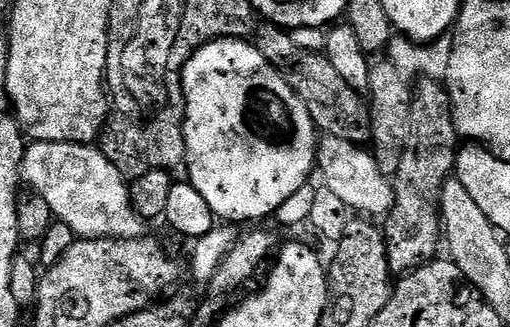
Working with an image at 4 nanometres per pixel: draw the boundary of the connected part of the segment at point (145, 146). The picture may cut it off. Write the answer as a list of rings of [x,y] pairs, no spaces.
[[[176,69],[168,71],[168,96],[162,103],[154,103],[150,113],[144,113],[140,103],[124,88],[117,88],[116,97],[112,99],[109,123],[98,139],[98,146],[106,158],[120,170],[125,177],[135,177],[151,171],[173,169],[185,162],[184,129],[186,123],[186,102],[184,87],[180,84],[181,72]]]

